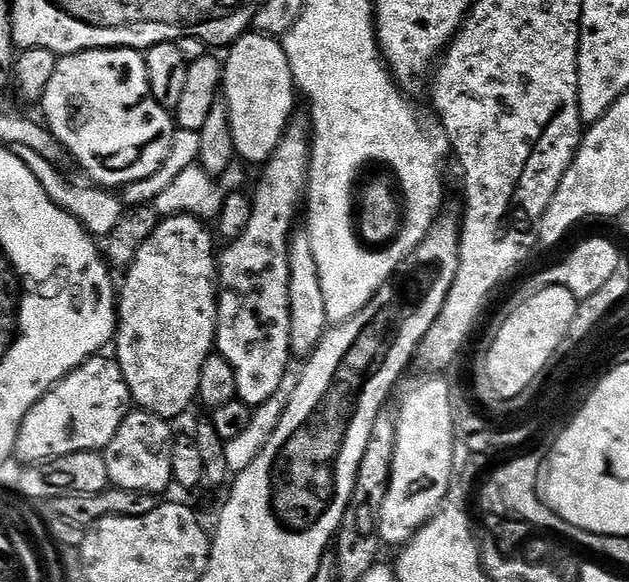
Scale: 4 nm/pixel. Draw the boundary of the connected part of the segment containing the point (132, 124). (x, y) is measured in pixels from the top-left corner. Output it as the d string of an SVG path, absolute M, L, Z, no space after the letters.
M129 47L78 51L75 55L62 56L55 64L53 77L49 77L42 107L47 130L55 134L55 140L63 146L64 152L83 166L84 173L91 178L88 180L103 189L122 189L133 181L141 181L141 177L157 173L165 157L169 157L177 130L172 112L165 110L153 97L144 52Z

